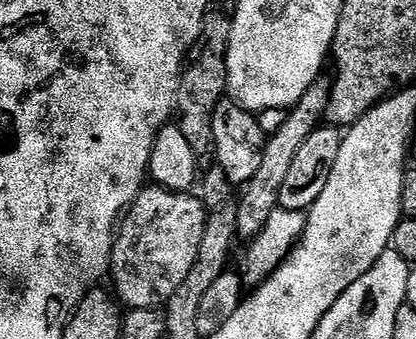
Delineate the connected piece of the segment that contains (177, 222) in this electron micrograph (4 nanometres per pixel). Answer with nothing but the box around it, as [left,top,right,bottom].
[110,187,209,309]

